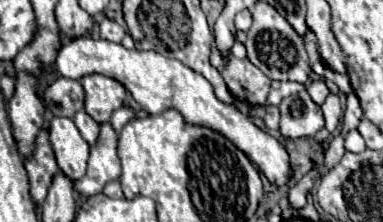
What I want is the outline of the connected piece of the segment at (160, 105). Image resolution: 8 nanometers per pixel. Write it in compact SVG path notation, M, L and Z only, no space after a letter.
M79 36L63 42L59 48L53 70L71 80L81 80L87 74L103 74L109 76L117 82L121 82L135 102L147 112L147 114L161 114L167 108L175 108L181 112L181 116L189 124L199 124L199 126L209 126L217 132L221 132L225 138L229 138L239 150L243 150L255 166L261 168L261 172L269 178L273 184L285 184L287 178L291 176L289 168L289 154L283 144L279 144L273 136L269 136L265 130L257 128L249 116L241 114L235 106L223 104L221 100L215 98L213 86L197 72L181 64L179 60L165 58L159 52L139 52L139 50L127 50L121 44L109 42L109 40L95 40L93 36Z

